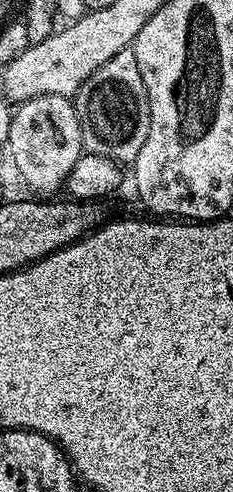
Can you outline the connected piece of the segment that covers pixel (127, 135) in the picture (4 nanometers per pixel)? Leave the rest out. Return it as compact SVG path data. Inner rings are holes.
M133 47L120 50L113 58L108 58L100 70L96 70L78 88L72 103L82 131L82 147L86 152L106 156L119 165L129 165L140 154L144 138L148 138L150 103L140 78L140 66L136 66Z

